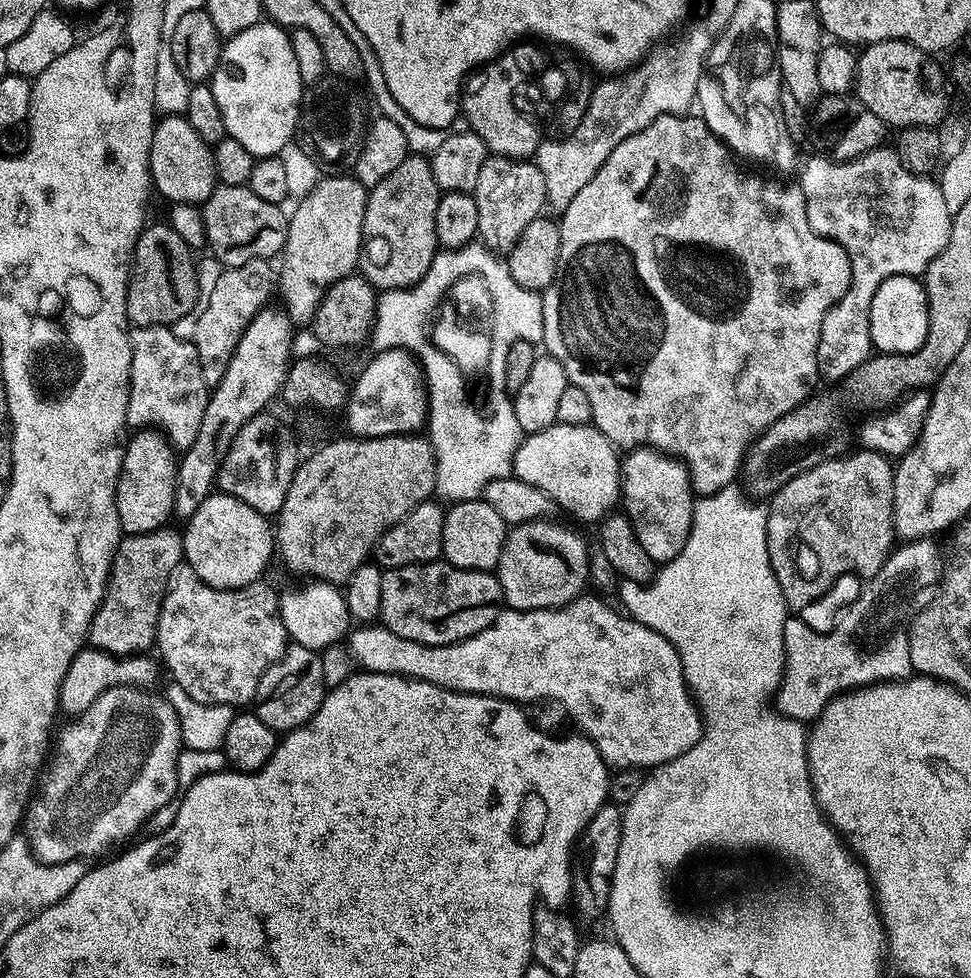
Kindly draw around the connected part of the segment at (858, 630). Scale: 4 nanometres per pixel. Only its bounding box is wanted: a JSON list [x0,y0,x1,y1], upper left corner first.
[774,538,945,722]

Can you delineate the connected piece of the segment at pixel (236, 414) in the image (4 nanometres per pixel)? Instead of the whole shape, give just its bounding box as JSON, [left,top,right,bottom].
[172,307,294,522]

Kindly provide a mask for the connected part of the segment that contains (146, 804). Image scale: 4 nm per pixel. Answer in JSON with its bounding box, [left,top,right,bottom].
[22,686,182,864]

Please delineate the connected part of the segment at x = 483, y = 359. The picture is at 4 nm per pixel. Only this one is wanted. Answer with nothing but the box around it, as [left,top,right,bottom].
[415,282,544,502]

